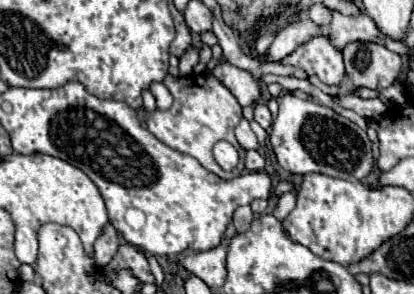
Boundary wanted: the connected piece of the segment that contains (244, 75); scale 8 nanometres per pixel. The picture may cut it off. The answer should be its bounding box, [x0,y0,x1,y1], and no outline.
[208,63,260,107]

